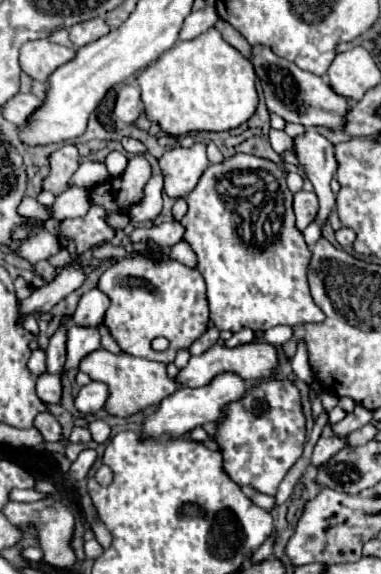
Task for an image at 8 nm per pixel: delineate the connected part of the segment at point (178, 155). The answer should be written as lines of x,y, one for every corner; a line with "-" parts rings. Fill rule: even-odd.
201,142
189,148
177,146
165,152
159,158
159,164
165,176
165,194
171,198
183,198
195,188
201,174
209,166
207,148

